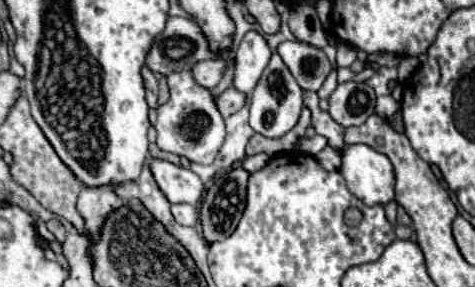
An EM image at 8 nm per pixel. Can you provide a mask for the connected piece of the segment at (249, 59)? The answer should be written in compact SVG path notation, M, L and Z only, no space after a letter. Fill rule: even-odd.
M257 31L245 33L237 53L235 53L235 71L233 85L243 93L251 93L257 85L263 69L271 59L271 49L265 37Z

